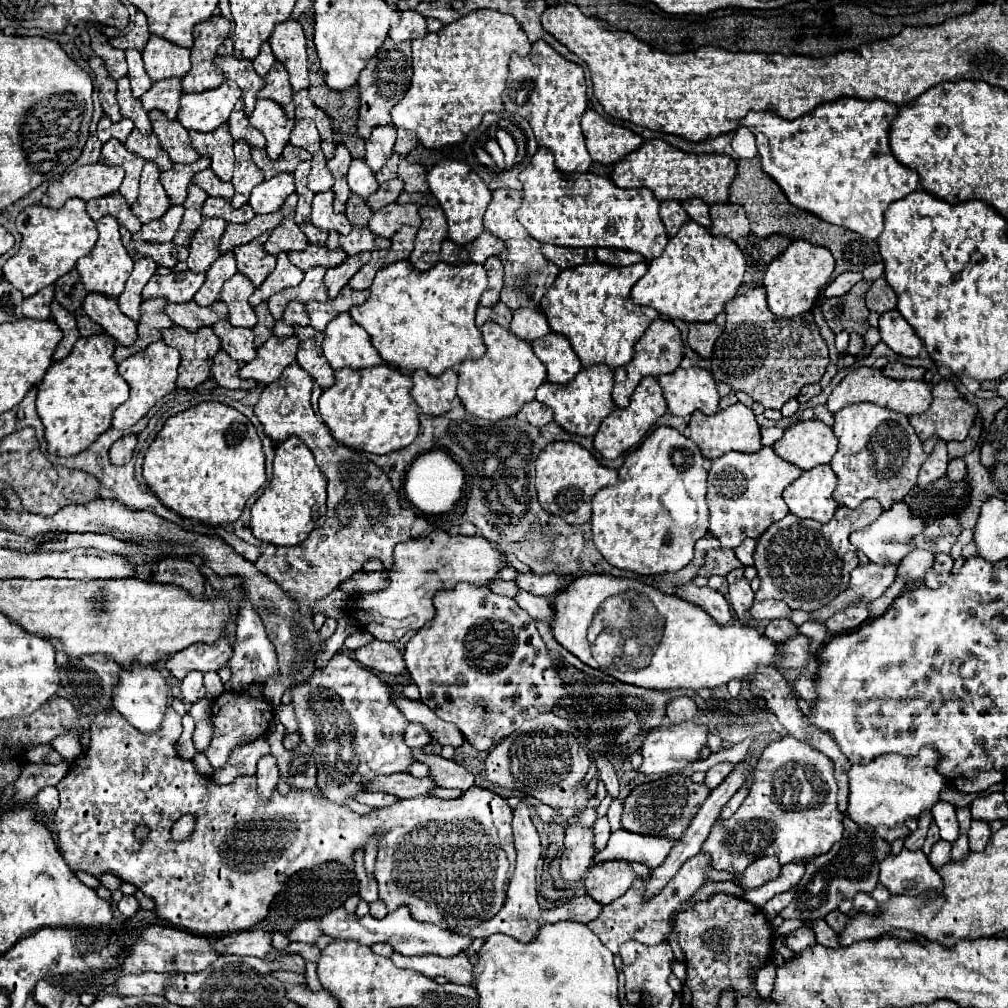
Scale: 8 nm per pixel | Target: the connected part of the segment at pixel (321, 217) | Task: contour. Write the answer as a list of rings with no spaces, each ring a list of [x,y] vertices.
[[[319,192],[313,198],[313,212],[311,212],[311,222],[313,226],[321,228],[321,230],[337,230],[339,234],[347,234],[351,230],[349,220],[345,218],[345,214],[337,214],[333,212],[333,192]]]

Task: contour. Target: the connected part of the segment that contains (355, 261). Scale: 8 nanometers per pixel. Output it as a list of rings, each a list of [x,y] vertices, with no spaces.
[[[361,252],[357,256],[349,256],[343,264],[329,268],[325,274],[325,286],[329,290],[329,298],[335,298],[339,290],[349,282],[349,278],[371,258],[371,252]]]

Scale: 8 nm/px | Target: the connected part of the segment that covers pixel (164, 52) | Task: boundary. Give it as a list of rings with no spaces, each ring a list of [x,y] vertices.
[[[151,36],[143,48],[143,62],[153,82],[165,78],[183,78],[191,68],[191,50],[177,46],[165,38]]]

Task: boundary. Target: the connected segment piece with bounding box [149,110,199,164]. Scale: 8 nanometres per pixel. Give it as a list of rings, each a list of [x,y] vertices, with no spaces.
[[[151,110],[149,118],[153,124],[153,132],[157,134],[163,150],[171,156],[173,162],[191,164],[193,160],[199,158],[199,154],[191,146],[187,130],[181,126],[181,122],[167,120],[167,116],[161,110]]]

